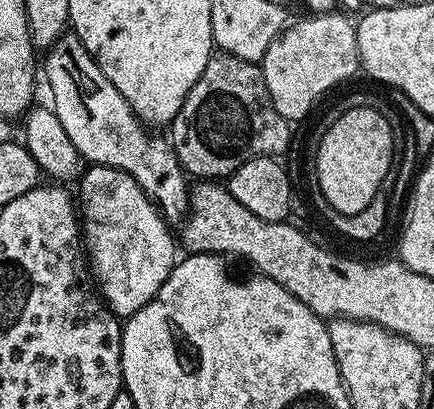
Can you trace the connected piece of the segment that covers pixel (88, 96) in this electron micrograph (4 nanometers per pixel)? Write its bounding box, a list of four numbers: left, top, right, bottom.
[46,35,191,225]

